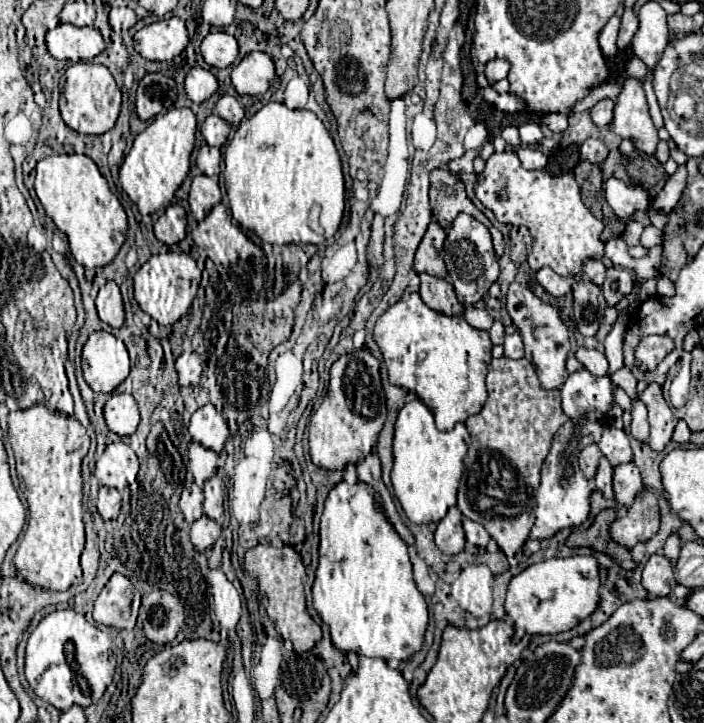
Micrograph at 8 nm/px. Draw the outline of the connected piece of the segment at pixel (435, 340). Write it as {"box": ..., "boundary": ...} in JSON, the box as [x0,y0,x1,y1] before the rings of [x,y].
{"box":[374,293,492,431],"boundary":[[[412,293],[408,299],[400,299],[398,303],[394,303],[378,319],[374,327],[374,341],[382,351],[390,383],[422,399],[422,403],[426,403],[426,407],[432,411],[436,419],[436,427],[440,431],[450,431],[456,423],[464,423],[470,415],[476,415],[478,411],[482,411],[488,399],[484,379],[492,359],[492,343],[486,331],[472,329],[460,315],[450,317],[450,315],[432,311],[430,307],[424,305],[418,293]]]}

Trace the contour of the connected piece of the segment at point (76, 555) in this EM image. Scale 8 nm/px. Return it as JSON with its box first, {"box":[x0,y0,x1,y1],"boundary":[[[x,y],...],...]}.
{"box":[8,403,90,591],"boundary":[[[36,403],[26,411],[8,415],[8,439],[16,457],[20,491],[28,501],[28,529],[16,551],[14,565],[20,575],[38,587],[66,591],[82,581],[80,553],[85,546],[81,463],[90,447],[86,429],[74,415],[50,411]]]}

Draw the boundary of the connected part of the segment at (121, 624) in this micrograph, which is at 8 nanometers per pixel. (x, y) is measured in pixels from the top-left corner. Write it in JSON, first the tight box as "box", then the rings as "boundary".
{"box":[94,573,140,629],"boundary":[[[114,573],[94,603],[94,621],[118,629],[134,629],[140,609],[140,591],[132,581]]]}

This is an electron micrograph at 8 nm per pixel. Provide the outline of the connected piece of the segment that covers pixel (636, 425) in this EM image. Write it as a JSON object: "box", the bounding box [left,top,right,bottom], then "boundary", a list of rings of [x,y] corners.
{"box":[630,399,650,443],"boundary":[[[634,399],[632,401],[632,427],[630,427],[630,433],[640,443],[646,443],[648,441],[648,435],[650,435],[648,411],[646,411],[646,405],[640,399]]]}

